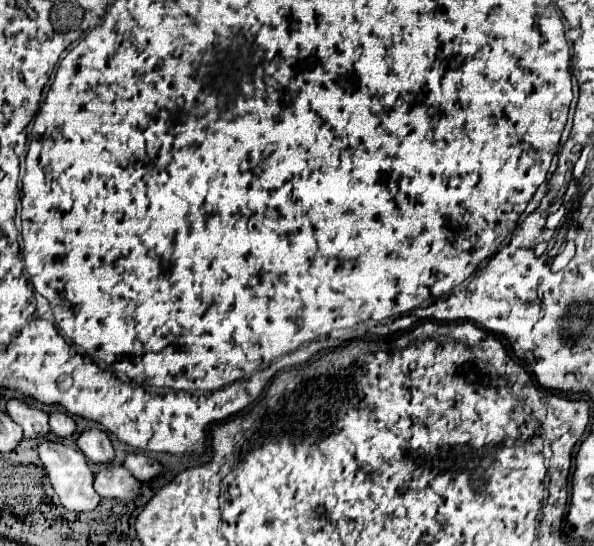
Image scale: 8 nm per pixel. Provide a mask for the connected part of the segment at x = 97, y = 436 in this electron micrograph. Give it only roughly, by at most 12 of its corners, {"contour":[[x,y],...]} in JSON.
{"contour":[[100,429],[78,437],[78,447],[92,463],[110,463],[114,447]]}

